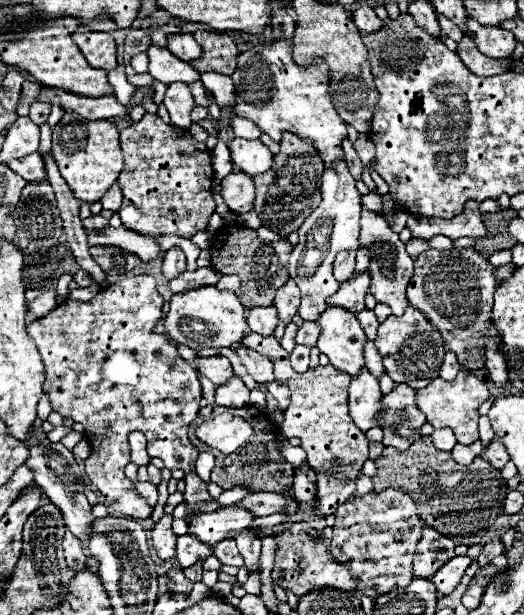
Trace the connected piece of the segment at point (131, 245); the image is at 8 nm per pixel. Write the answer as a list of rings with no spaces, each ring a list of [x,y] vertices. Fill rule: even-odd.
[[[104,228],[104,232],[88,232],[88,244],[106,244],[106,246],[118,246],[130,254],[136,254],[142,262],[152,262],[156,258],[164,256],[164,250],[160,248],[156,238],[140,236],[136,232],[128,232],[128,228]]]

